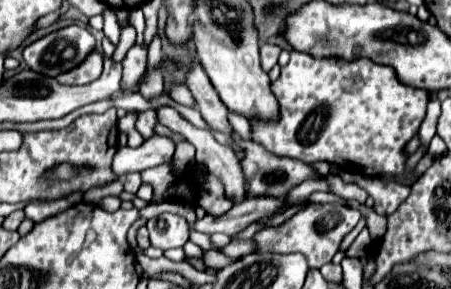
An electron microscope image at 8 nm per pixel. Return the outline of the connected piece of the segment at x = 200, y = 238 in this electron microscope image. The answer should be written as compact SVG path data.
M190 228L189 240L192 241L193 243L199 245L204 250L204 252L207 252L210 249L211 250L215 249L217 251L220 250L220 248L214 246L211 243L210 236L197 232L193 228Z

